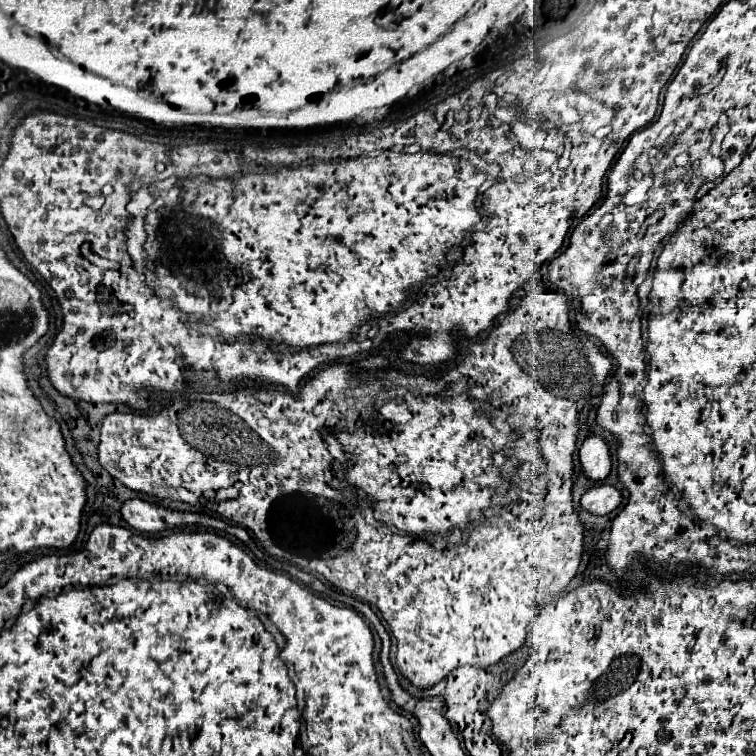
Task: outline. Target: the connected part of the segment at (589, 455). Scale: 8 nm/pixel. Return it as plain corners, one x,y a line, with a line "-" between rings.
597,436
587,438
579,448
579,462
589,480
595,480
595,482
605,480
607,474
611,472
609,446

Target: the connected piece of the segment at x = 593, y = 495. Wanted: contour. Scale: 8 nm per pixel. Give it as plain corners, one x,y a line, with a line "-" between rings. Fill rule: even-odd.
597,484
589,488
581,498
581,508
595,516
611,514
621,504
621,492
607,484

